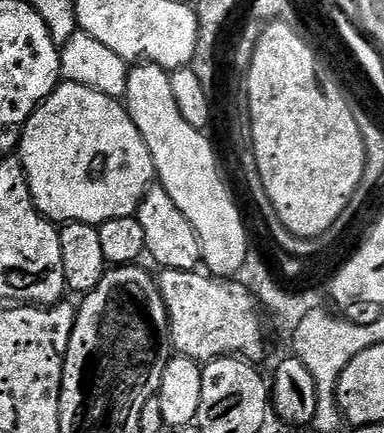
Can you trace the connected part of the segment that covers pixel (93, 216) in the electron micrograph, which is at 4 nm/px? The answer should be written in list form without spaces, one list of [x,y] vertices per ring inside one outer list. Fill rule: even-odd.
[[[64,81],[29,116],[19,137],[17,157],[23,161],[33,204],[56,224],[84,222],[99,227],[105,220],[134,218],[145,192],[156,181],[153,156],[120,99],[110,98],[93,88]]]

